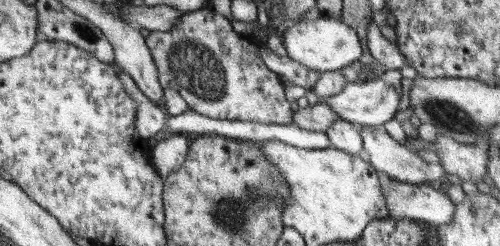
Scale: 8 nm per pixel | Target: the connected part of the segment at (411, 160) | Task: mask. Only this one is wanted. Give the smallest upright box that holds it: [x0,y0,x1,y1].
[358,126,454,188]

